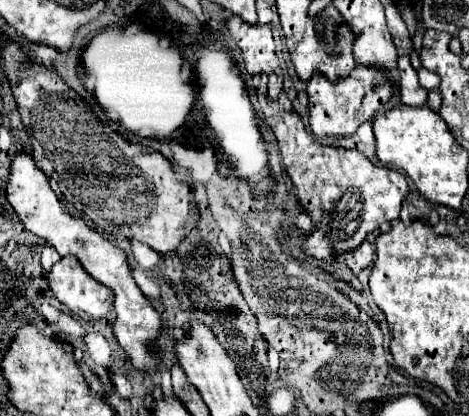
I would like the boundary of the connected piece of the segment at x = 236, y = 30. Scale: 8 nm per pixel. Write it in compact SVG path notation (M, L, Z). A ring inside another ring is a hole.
M231 16L225 22L233 40L241 48L245 68L249 74L269 76L269 96L277 98L283 88L283 70L277 60L275 42L269 24L247 24L239 16Z

